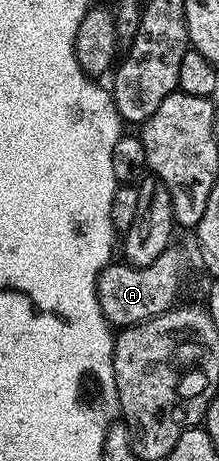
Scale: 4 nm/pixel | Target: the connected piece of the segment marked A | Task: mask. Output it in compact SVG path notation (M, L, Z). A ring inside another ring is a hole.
M186 235L183 241L171 240L164 251L160 251L156 263L151 265L107 264L98 275L98 298L104 315L111 326L125 327L138 325L149 317L155 317L175 308L178 296L182 293L182 284L202 269L202 252L193 236Z

